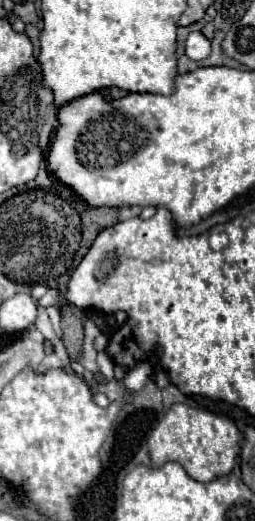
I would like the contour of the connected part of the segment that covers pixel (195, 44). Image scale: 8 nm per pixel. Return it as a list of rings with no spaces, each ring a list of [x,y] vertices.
[[[191,32],[187,36],[187,42],[185,42],[185,54],[191,58],[191,60],[203,60],[207,58],[211,52],[211,44],[209,40],[201,34],[201,32]]]

